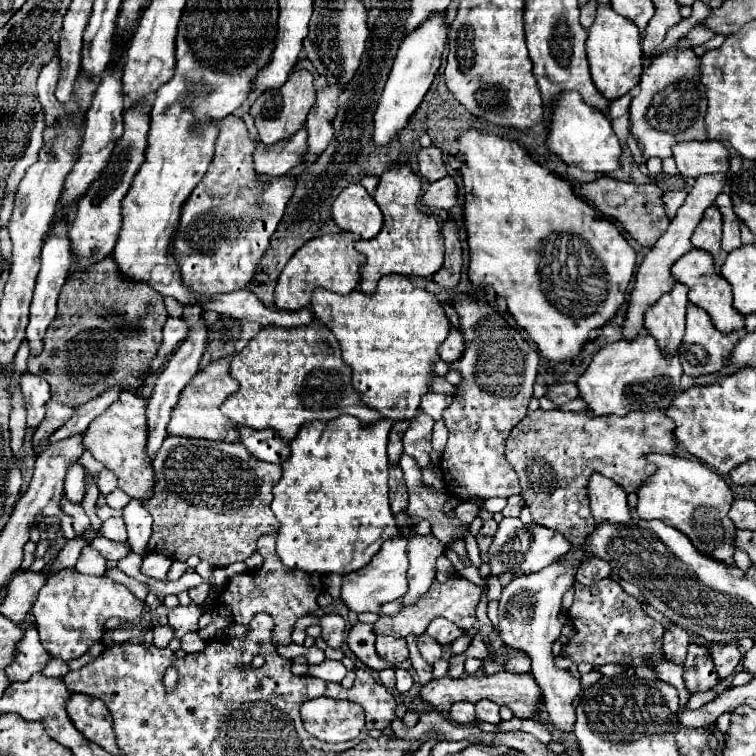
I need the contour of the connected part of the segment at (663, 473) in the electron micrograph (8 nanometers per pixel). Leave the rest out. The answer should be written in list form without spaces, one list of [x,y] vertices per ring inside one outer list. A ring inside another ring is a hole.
[[[651,454],[647,458],[653,462],[657,472],[647,480],[645,486],[639,488],[637,496],[637,514],[643,520],[661,520],[667,526],[677,528],[683,532],[691,544],[705,556],[711,556],[713,560],[727,562],[735,566],[733,560],[733,540],[735,540],[735,524],[729,518],[729,508],[733,504],[733,492],[729,484],[719,476],[715,470],[711,470],[703,462],[693,462],[679,456],[669,454]]]

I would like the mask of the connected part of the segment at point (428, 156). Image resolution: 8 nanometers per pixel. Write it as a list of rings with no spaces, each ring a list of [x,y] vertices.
[[[429,146],[419,152],[419,172],[423,174],[423,178],[427,182],[435,182],[435,180],[447,176],[439,148]]]

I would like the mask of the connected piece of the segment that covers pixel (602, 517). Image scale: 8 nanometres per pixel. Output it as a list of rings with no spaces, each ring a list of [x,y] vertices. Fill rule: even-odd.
[[[591,476],[589,480],[589,500],[591,512],[597,522],[609,524],[629,524],[631,512],[627,506],[627,496],[621,486],[613,484],[613,480],[605,476]]]

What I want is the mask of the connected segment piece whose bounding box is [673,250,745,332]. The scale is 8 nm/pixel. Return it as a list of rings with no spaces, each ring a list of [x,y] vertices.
[[[691,250],[689,254],[685,254],[683,258],[679,258],[675,264],[673,264],[673,276],[685,284],[689,288],[689,300],[703,308],[713,324],[721,330],[721,332],[733,332],[733,330],[741,330],[745,328],[745,316],[739,314],[735,308],[733,308],[733,296],[731,296],[731,286],[727,284],[727,280],[723,280],[723,276],[719,276],[715,272],[715,264],[711,260],[711,254],[709,252],[701,252],[701,250]]]

